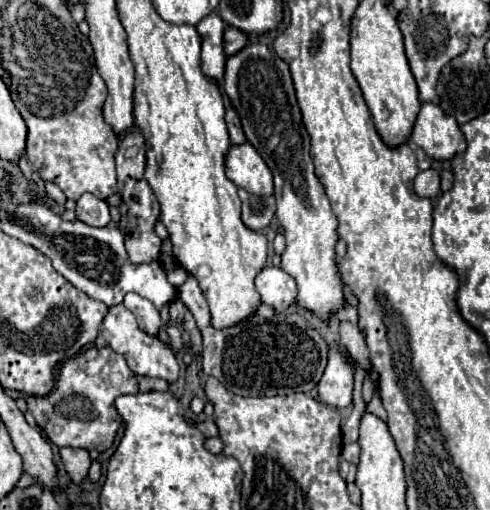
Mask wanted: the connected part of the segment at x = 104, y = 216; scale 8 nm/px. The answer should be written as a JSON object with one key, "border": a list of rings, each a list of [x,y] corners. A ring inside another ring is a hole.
{"border":[[[84,193],[76,201],[76,215],[82,223],[92,225],[92,227],[106,227],[110,223],[110,213],[108,213],[108,203],[94,197],[92,193]]]}

